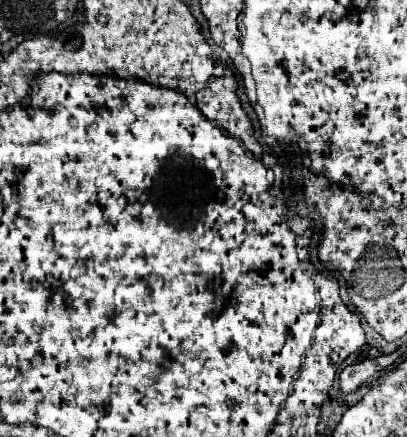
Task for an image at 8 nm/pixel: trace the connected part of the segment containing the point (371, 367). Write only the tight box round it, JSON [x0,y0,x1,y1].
[339,358,385,394]

